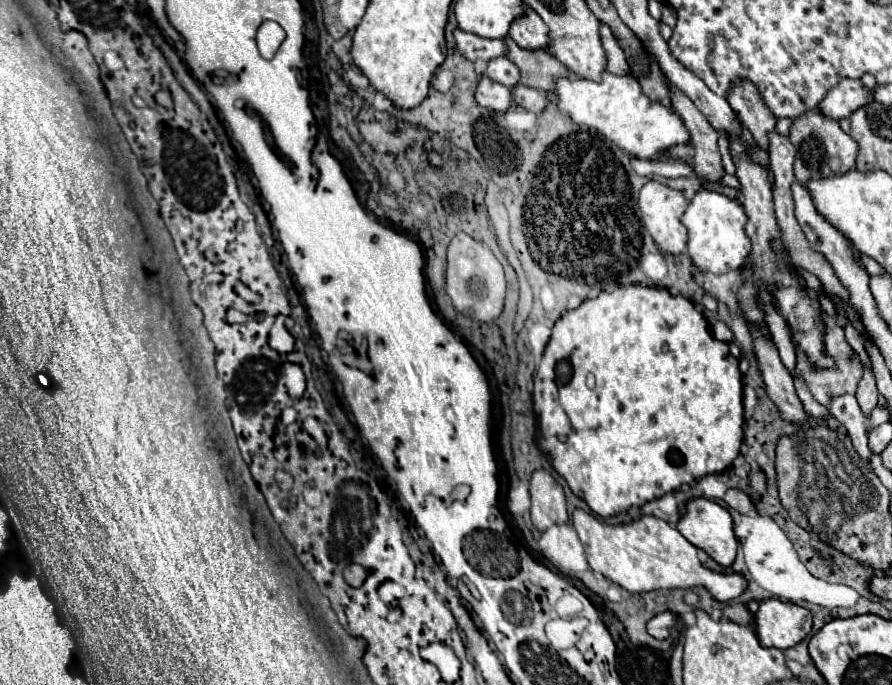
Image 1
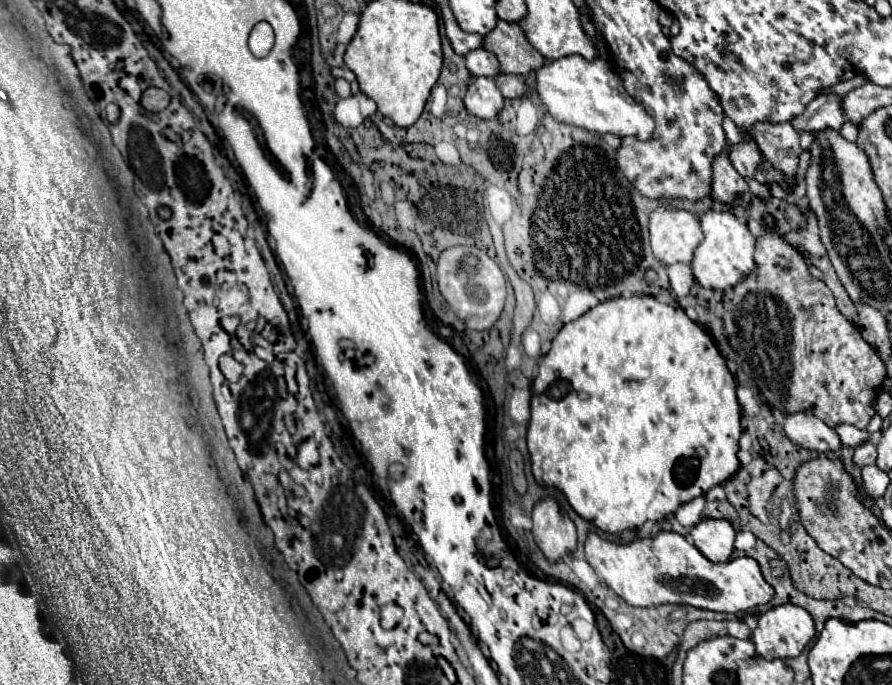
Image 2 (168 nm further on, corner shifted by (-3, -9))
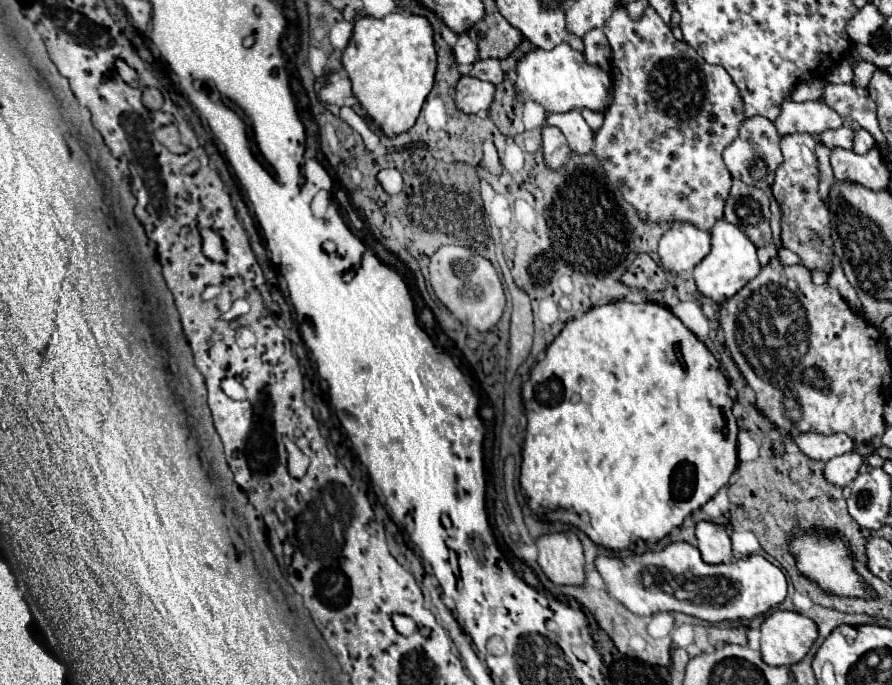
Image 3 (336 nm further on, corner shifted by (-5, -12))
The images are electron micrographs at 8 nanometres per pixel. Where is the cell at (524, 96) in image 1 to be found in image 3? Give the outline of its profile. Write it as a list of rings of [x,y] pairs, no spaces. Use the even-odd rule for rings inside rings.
[[[477,60],[471,66],[471,76],[479,78],[479,80],[487,80],[495,86],[505,80],[505,72],[503,72],[499,60]]]

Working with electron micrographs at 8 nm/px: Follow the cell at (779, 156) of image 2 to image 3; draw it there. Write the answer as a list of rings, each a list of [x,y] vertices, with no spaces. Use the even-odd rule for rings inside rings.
[[[789,134],[781,138],[783,150],[783,164],[775,172],[775,182],[771,186],[775,200],[781,208],[781,242],[785,248],[793,250],[809,270],[823,270],[829,272],[833,264],[833,244],[831,244],[831,224],[829,224],[829,210],[817,196],[819,184],[819,170],[817,170],[817,156],[815,156],[817,140],[811,134]]]

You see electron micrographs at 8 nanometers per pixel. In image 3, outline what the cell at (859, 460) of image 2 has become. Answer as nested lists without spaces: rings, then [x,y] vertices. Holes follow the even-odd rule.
[[[851,450],[851,452],[835,456],[835,458],[831,458],[827,462],[827,466],[825,466],[825,478],[831,480],[833,484],[849,486],[857,478],[857,474],[859,474],[863,464],[865,464],[865,456],[861,456],[859,452]]]

